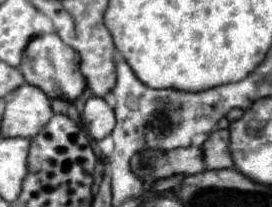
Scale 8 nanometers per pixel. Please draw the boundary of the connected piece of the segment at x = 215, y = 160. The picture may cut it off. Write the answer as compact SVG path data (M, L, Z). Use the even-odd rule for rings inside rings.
M214 130L214 132L210 132L208 140L202 144L204 164L206 164L208 170L232 168L232 158L230 158L228 144L230 144L228 130Z

